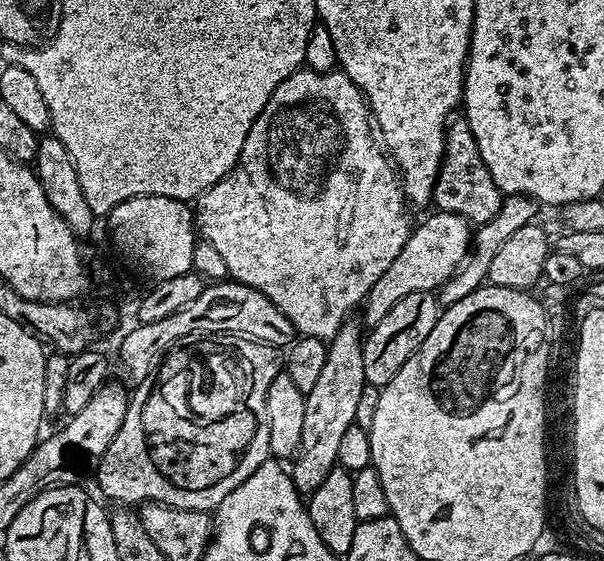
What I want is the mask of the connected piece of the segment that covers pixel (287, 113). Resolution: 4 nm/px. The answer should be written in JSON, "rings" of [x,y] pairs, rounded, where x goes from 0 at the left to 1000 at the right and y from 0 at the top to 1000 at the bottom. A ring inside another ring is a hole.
{"rings":[[[495,119],[480,137],[469,141],[462,155],[455,155],[445,182],[432,193],[432,203],[422,212],[422,219],[416,219],[416,234],[409,234],[399,285],[391,298],[369,321],[325,353],[323,401],[331,421],[346,430],[349,440],[363,447],[363,455],[369,455],[369,469],[376,469],[376,483],[384,499],[409,512],[422,512],[430,522],[442,526],[442,533],[449,533],[449,540],[455,540],[455,547],[462,547],[462,554],[469,554],[469,561],[482,569],[487,588],[497,599],[526,601],[528,606],[543,610],[561,590],[561,583],[579,570],[583,558],[578,556],[603,538],[618,506],[634,490],[634,483],[647,476],[654,455],[667,447],[680,414],[675,376],[679,378],[659,303],[627,257],[611,184],[598,168],[598,157],[573,130],[530,130],[510,119]]]}

